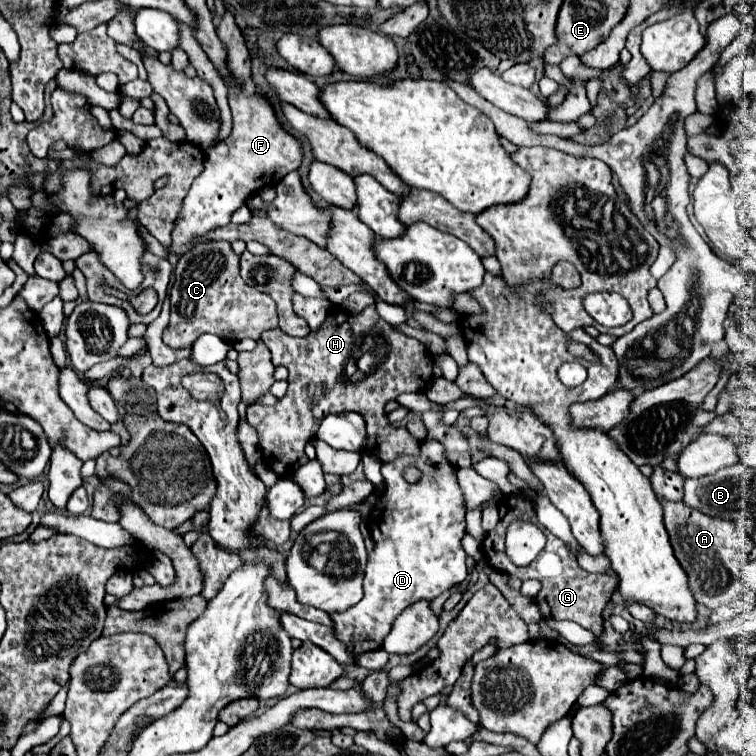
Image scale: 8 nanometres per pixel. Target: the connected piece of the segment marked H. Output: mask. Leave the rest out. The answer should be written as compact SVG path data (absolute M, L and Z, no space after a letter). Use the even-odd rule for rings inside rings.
M338 307L336 311L332 311L332 313L328 315L326 323L324 323L316 333L310 333L308 337L290 337L290 335L286 335L286 333L280 331L280 329L270 329L270 331L262 333L262 341L264 341L266 347L270 349L270 353L272 353L272 363L274 363L274 365L298 365L298 369L290 369L290 367L286 367L286 369L290 371L290 377L288 377L290 387L288 387L288 393L286 393L276 405L265 406L255 403L248 406L246 411L246 419L248 423L252 425L252 427L256 429L256 433L258 433L258 441L260 441L262 457L264 457L264 461L270 465L270 469L272 469L276 475L284 475L284 473L288 473L288 471L294 471L294 469L300 467L302 463L306 463L306 461L308 461L306 453L304 453L304 445L306 445L306 441L312 439L312 437L316 435L316 431L318 431L318 427L320 427L320 423L322 423L322 419L324 419L326 415L330 415L330 413L340 413L340 411L358 411L358 413L364 415L366 425L368 425L368 427L366 427L366 429L368 429L368 453L376 455L382 463L390 463L392 459L398 459L398 457L402 457L402 455L420 455L420 451L418 451L418 449L420 449L420 441L418 441L418 439L412 439L410 433L408 433L406 429L400 431L400 429L394 429L394 427L390 425L390 421L388 421L388 417L386 417L386 403L388 403L390 399L396 399L396 397L402 395L402 393L422 393L422 391L424 391L424 385L426 385L426 387L430 385L430 381L432 381L432 377L434 377L434 363L432 363L430 351L426 351L424 343L420 343L418 339L406 337L406 335L400 333L400 331L394 331L384 319L378 317L378 313L374 311L374 307L368 307L368 309L366 309L362 315L358 315L358 317L352 317L352 315L344 313L342 307ZM364 357L370 357L370 359L372 359L372 363L370 363L368 367L362 367L362 365L360 365L360 361L362 361Z

